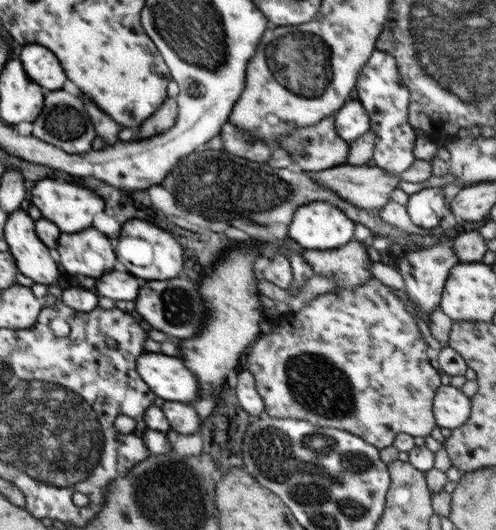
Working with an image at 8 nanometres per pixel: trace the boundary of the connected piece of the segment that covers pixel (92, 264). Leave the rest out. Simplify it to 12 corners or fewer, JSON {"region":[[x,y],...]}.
{"region":[[95,228],[61,234],[57,252],[69,274],[99,278],[117,264]]}

